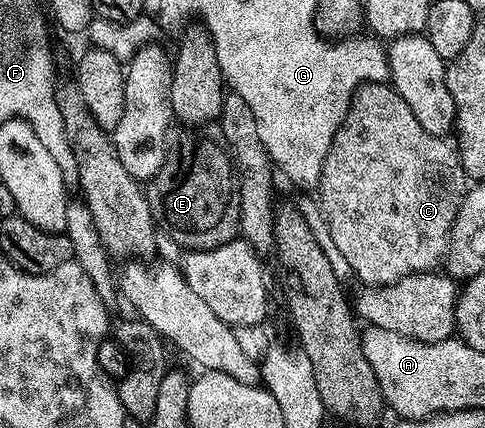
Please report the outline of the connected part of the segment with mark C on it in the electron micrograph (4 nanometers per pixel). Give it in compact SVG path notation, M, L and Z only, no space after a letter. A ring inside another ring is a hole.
M371 81L368 85L361 85L353 94L353 101L345 116L345 122L339 127L339 131L333 136L327 157L321 168L321 179L319 182L319 204L325 213L325 222L329 228L328 240L333 241L337 253L349 264L349 269L362 282L365 287L376 287L378 285L389 285L400 277L406 277L412 273L427 273L438 268L437 265L446 260L449 252L449 239L453 231L453 224L457 222L457 212L467 192L467 178L465 168L461 165L461 158L454 146L446 138L436 137L423 129L419 119L415 117L415 111L403 103L403 99L393 89L392 84L380 81Z

